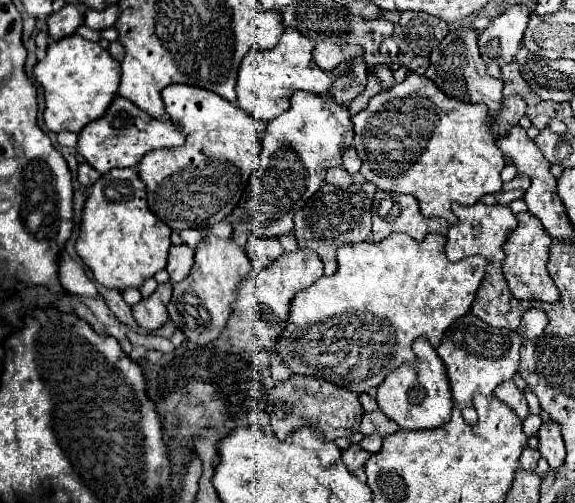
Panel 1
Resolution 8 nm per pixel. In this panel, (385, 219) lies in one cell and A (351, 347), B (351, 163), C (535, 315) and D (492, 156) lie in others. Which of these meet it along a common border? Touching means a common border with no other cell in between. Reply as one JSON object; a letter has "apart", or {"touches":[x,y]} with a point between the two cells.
{"A":{"touches":[410,236]},"B":"apart","C":"apart","D":{"touches":[417,204]}}

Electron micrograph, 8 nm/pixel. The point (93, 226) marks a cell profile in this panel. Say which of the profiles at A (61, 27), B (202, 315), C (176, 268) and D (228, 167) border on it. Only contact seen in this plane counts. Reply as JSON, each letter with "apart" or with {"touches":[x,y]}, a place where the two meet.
{"A":"apart","B":"apart","C":{"touches":[167,256]},"D":{"touches":[147,201]}}

